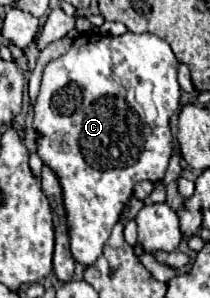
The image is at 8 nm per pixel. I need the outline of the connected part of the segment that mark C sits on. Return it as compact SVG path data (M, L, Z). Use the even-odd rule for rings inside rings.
M126 32L124 36L104 36L104 34L80 34L78 38L74 38L70 50L52 60L46 68L44 68L44 76L42 76L42 86L40 86L40 94L34 106L34 130L40 134L36 138L36 154L42 158L42 162L56 174L60 188L62 188L62 200L64 200L64 210L66 210L66 224L68 224L68 238L70 238L70 252L72 258L76 262L80 262L82 266L90 266L96 262L96 258L102 252L104 242L108 240L114 224L118 222L124 206L128 204L128 200L132 198L132 190L136 186L136 182L140 180L162 180L164 172L168 168L170 162L170 154L173 151L172 132L170 132L170 116L180 107L180 91L181 87L178 84L178 60L170 48L168 42L160 40L158 36L152 34L132 34ZM130 144L144 144L138 146L138 152L130 152Z

